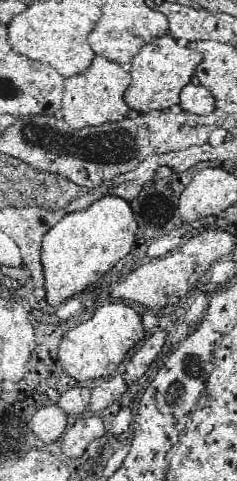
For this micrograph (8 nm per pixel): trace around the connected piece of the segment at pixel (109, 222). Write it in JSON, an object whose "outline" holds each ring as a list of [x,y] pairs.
{"outline":[[[103,196],[95,200],[89,208],[63,216],[43,236],[41,246],[47,302],[51,306],[57,306],[65,298],[89,286],[95,276],[101,276],[107,270],[111,270],[127,252],[131,252],[135,232],[137,232],[135,214],[129,202],[121,196]]]}

